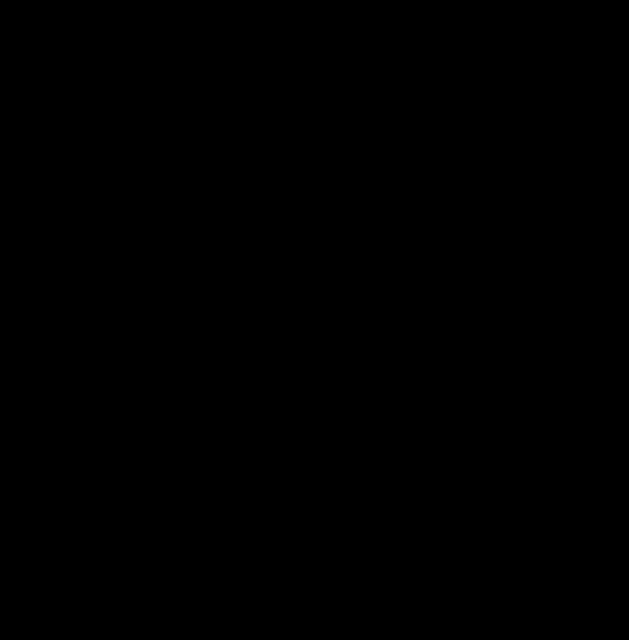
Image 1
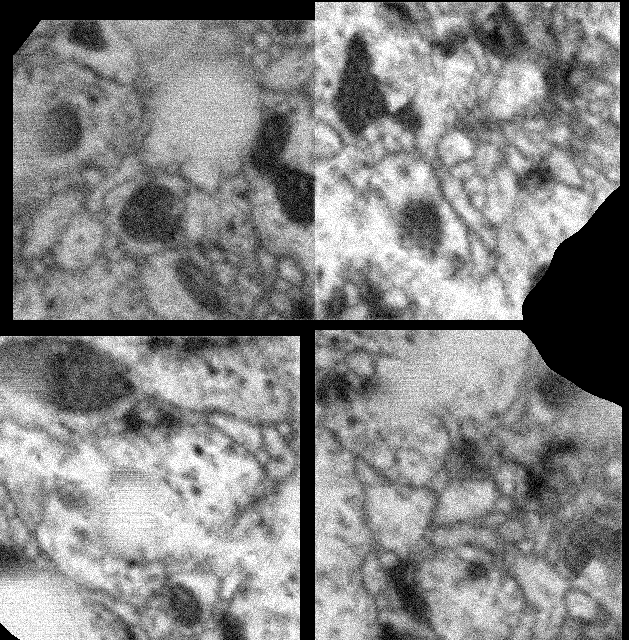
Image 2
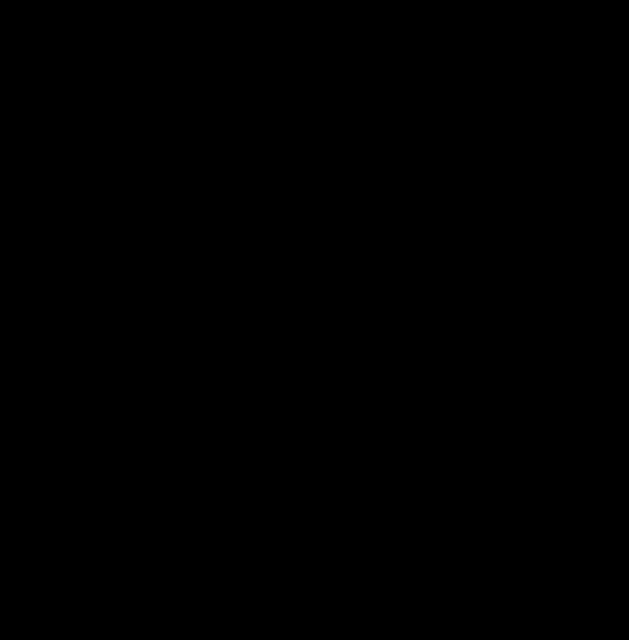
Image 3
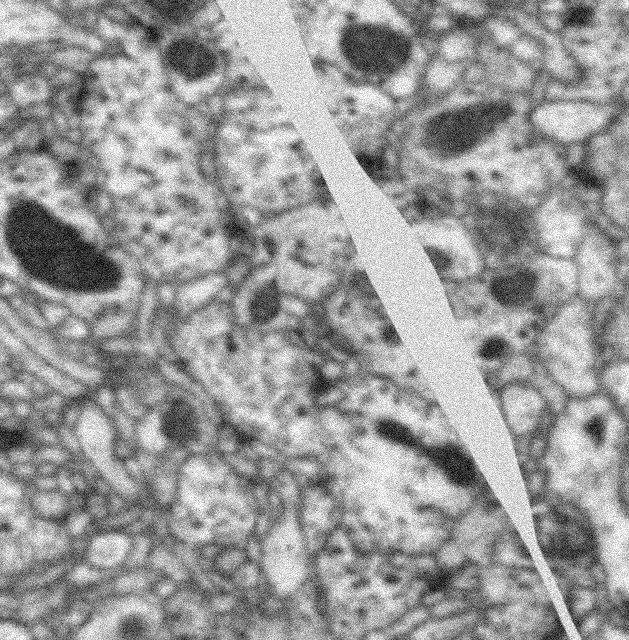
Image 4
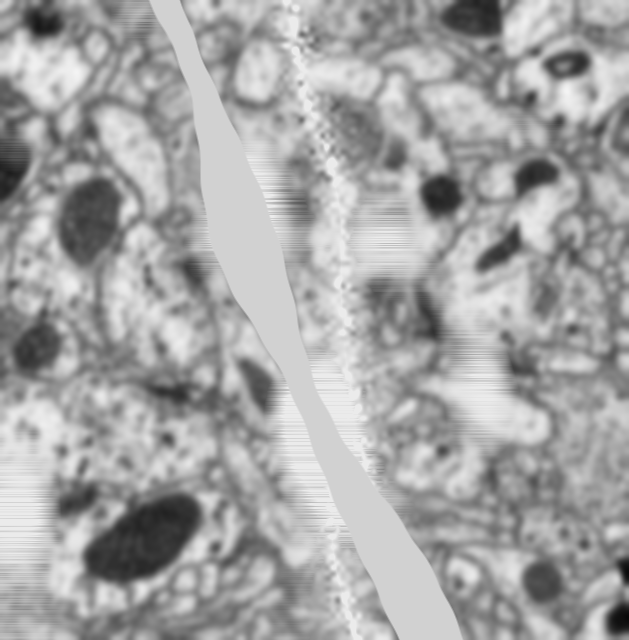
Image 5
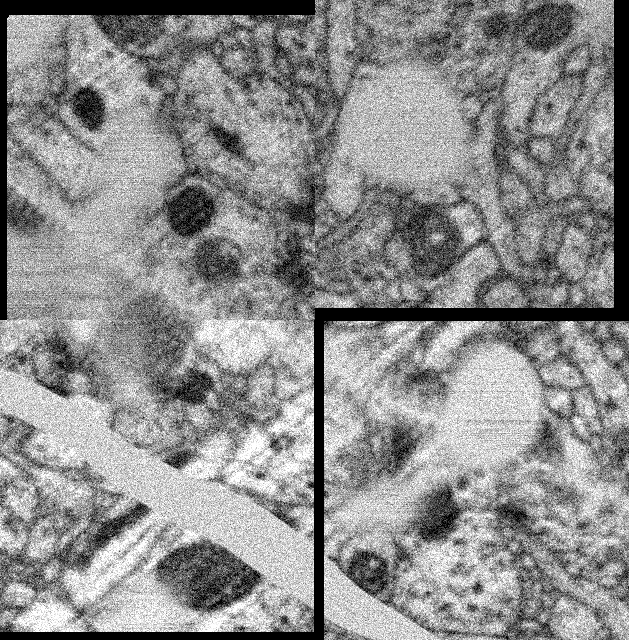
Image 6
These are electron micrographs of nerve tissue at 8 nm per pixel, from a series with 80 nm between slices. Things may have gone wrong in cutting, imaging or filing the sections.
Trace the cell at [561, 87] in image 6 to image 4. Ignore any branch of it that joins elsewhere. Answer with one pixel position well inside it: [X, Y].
[108, 550]

